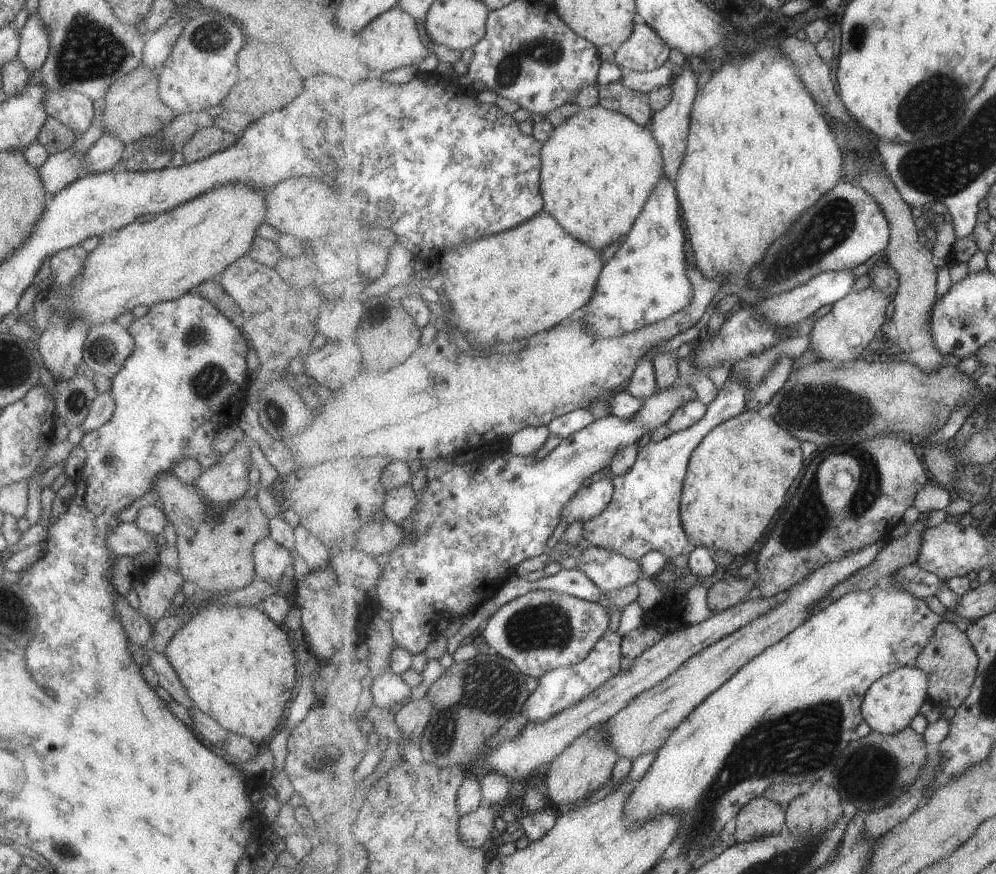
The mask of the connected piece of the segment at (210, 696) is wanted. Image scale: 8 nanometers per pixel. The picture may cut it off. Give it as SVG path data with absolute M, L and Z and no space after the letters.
M210 601L207 607L202 607L200 610L197 610L190 617L190 620L173 634L173 637L166 645L164 656L171 669L175 672L180 684L183 686L187 697L203 715L209 716L216 724L220 725L220 728L226 729L229 733L245 736L251 742L266 743L282 725L286 709L289 705L291 691L295 687L296 660L294 659L294 651L289 648L289 642L287 642L287 636L283 629L283 627L273 623L261 610L257 610L255 607L227 607L221 604L217 605L215 602Z

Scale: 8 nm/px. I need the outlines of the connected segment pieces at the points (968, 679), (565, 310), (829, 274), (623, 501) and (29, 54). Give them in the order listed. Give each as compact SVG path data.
M942 621L934 638L913 666L923 670L930 677L929 688L932 691L933 704L943 709L959 708L971 695L977 681L980 657L966 631L963 632L958 624Z
M545 209L536 216L533 216L529 221L513 229L508 229L507 231L477 240L467 240L461 244L449 247L440 254L438 270L442 277L442 291L449 298L449 302L451 302L453 308L453 312L449 314L450 320L465 334L466 340L475 348L487 347L493 344L493 342L499 342L500 340L511 343L520 339L533 339L533 336L538 332L549 331L564 321L578 315L579 312L584 310L587 304L592 302L600 277L602 276L601 270L603 270L603 266L606 264L601 253L599 249L592 248L584 241L572 236L549 212L545 212Z
M844 269L841 271L826 271L815 276L801 287L796 287L790 292L783 295L776 295L769 299L761 300L757 306L758 311L764 315L769 321L773 321L776 325L798 325L804 318L811 316L817 312L821 306L835 305L839 300L848 296L854 291L854 284L857 280L857 274L854 269Z
M733 372L709 404L702 420L686 430L672 433L661 442L649 442L641 448L631 470L615 476L611 504L596 518L583 522L583 542L636 560L652 550L665 554L668 560L681 554L691 555L696 547L689 542L682 520L682 495L691 456L715 428L746 411L747 402L748 378Z
M37 12L27 16L27 21L18 32L20 44L16 58L30 74L29 81L35 81L34 74L43 65L49 53L50 45L47 32Z

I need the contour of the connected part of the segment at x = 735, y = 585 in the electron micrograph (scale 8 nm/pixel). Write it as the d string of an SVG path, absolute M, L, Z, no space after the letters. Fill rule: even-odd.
M725 576L707 590L708 608L715 614L723 612L754 594L755 584L745 578Z

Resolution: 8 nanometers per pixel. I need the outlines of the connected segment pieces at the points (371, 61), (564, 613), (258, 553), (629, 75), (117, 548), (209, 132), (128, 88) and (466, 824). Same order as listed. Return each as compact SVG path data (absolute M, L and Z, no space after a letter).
M394 7L373 20L360 33L362 37L361 59L374 74L395 70L405 66L415 66L418 62L430 56L424 31L416 19L403 8Z
M551 589L534 590L511 599L499 609L480 632L484 640L501 656L513 660L527 676L543 678L555 668L569 668L579 664L594 651L595 645L606 635L609 628L609 612L600 602L585 600Z
M269 536L252 547L254 572L268 584L277 586L280 577L290 571L293 553L289 553Z
M671 62L653 71L640 72L627 69L623 71L620 83L626 88L649 94L654 89L670 85L675 78L675 73L676 68Z
M119 522L105 536L106 550L115 557L126 555L134 557L144 551L158 550L155 536L143 533L132 522L125 524Z
M213 125L210 128L197 130L182 144L180 151L185 164L193 163L230 148L235 145L236 140L233 134L224 132Z
M141 64L132 72L115 80L103 94L102 131L112 135L124 146L141 141L169 125L175 114L158 98L157 71L149 71Z
M482 805L475 812L460 816L458 834L462 842L471 848L486 849L495 831L495 820L500 814L501 807Z

